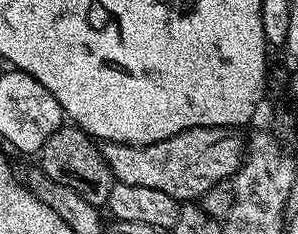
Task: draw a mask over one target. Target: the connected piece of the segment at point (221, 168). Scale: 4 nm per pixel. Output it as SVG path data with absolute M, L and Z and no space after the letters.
M196 126L194 130L184 130L167 140L159 140L146 146L128 146L122 142L107 142L100 147L102 157L109 165L116 181L123 184L143 184L143 188L155 188L167 192L167 196L179 203L196 203L215 184L232 179L241 163L245 161L247 142L240 138L238 131L224 126Z

